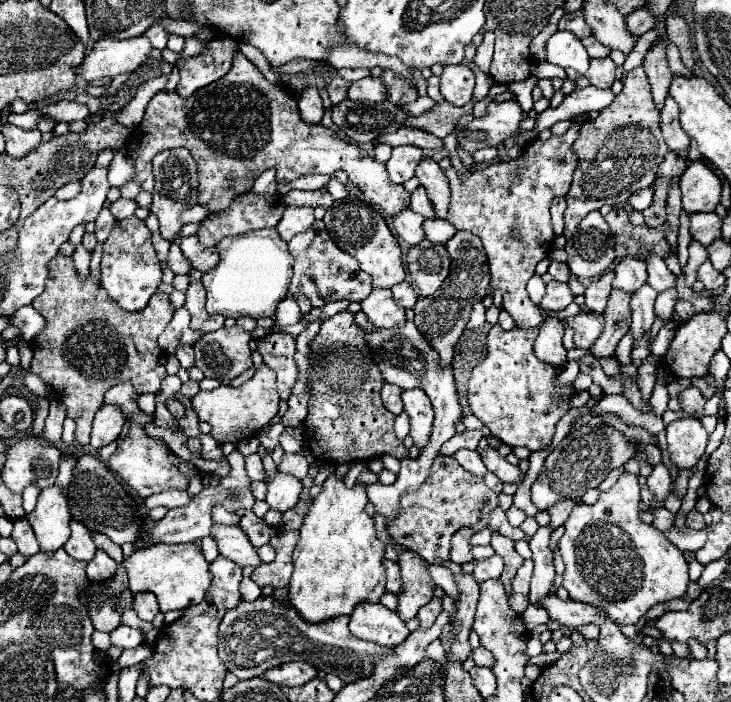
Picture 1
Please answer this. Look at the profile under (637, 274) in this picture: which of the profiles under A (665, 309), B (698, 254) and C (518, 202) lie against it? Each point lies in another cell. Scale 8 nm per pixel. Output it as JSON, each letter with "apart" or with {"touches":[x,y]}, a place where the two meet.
{"A":"apart","B":"apart","C":"apart"}

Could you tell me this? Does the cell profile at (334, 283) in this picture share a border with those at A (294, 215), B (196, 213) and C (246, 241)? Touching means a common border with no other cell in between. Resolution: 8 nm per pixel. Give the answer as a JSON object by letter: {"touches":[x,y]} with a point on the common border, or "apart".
{"A":{"touches":[300,232]},"B":"apart","C":{"touches":[292,265]}}

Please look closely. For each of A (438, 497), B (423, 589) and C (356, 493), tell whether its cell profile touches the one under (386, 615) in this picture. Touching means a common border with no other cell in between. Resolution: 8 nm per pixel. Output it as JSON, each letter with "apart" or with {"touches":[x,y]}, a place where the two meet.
{"A":"apart","B":{"touches":[399,616]},"C":{"touches":[362,603]}}

